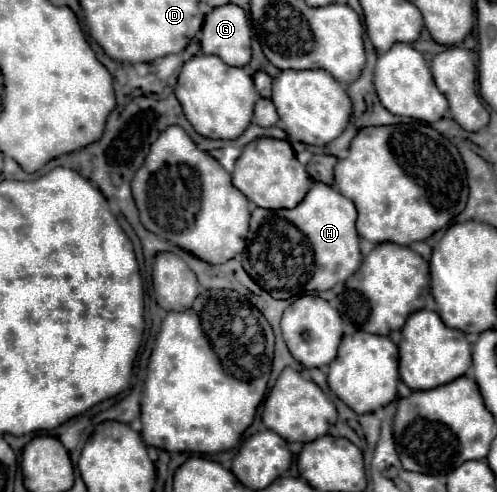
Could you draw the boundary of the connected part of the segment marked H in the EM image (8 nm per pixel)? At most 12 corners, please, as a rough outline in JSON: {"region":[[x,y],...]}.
{"region":[[316,182],[256,208],[244,270],[272,298],[346,282],[362,262],[354,202]]}

